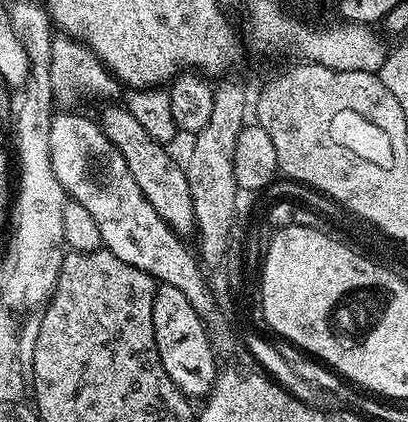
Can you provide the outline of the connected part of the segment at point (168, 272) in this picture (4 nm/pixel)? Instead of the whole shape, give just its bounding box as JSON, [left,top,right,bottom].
[46,113,198,288]

